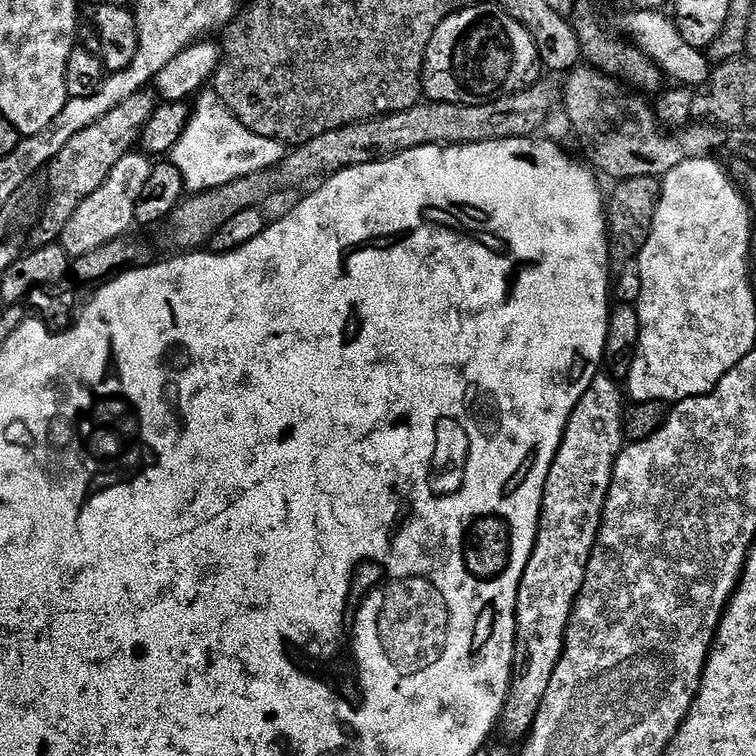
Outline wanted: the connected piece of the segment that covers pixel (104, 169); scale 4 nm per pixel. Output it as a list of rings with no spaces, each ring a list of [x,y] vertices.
[[[147,91],[135,92],[130,98],[126,98],[126,102],[114,106],[110,114],[102,114],[98,122],[78,130],[78,134],[74,134],[74,138],[70,138],[70,142],[66,142],[66,146],[62,146],[60,153],[47,165],[46,173],[48,172],[48,184],[52,187],[52,197],[48,200],[49,214],[42,228],[43,241],[55,241],[70,222],[74,210],[78,210],[81,202],[94,194],[94,190],[98,190],[102,182],[106,182],[119,160],[137,147],[148,119],[158,107],[157,101],[152,101],[148,95]]]

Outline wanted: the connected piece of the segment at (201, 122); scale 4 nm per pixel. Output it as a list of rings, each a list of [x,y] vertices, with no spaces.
[[[203,91],[196,99],[198,100],[196,104],[193,103],[181,138],[170,151],[170,162],[176,169],[180,164],[188,164],[188,168],[200,168],[196,176],[185,176],[182,179],[189,193],[195,194],[217,188],[212,184],[212,172],[208,172],[208,168],[220,168],[220,172],[224,172],[224,180],[220,180],[220,183],[225,185],[245,177],[246,174],[272,168],[287,156],[288,148],[283,141],[252,134],[251,130],[234,118],[232,112],[221,103],[214,92]]]

